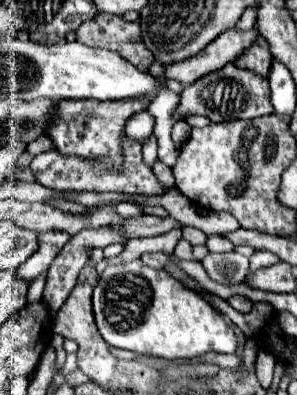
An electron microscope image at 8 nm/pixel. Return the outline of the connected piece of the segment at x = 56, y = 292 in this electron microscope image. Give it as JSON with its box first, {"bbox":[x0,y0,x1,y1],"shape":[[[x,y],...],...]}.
{"bbox":[43,228,123,320],"shape":[[[97,228],[97,230],[83,230],[65,244],[61,254],[55,258],[55,262],[49,268],[47,284],[43,292],[43,304],[47,304],[53,320],[57,318],[61,304],[67,300],[69,292],[77,284],[77,276],[85,264],[85,250],[97,246],[105,248],[107,244],[113,242],[123,242],[119,232],[111,228]]]}

